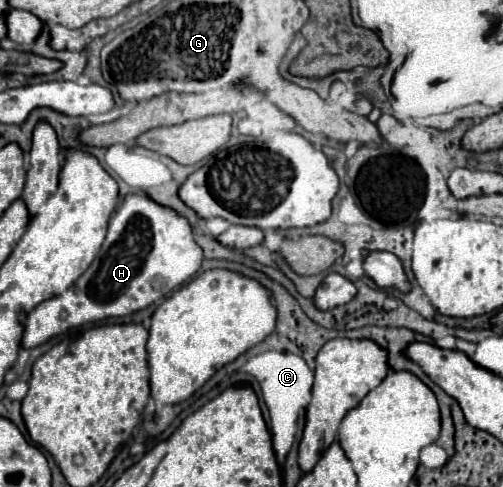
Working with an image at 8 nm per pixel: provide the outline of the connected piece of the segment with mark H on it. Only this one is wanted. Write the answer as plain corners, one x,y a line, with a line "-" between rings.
129,193
121,199
103,247
89,269
67,291
49,297
27,313
21,345
37,347
71,327
145,309
187,283
199,271
201,261
203,251
195,243
185,217
171,207
155,203
149,195

